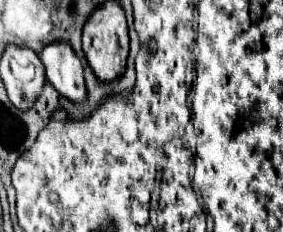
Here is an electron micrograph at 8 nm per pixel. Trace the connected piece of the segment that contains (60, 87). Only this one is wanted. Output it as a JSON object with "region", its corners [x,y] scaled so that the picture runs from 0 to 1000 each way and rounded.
{"region":[[[177,185],[148,211],[141,254],[163,289],[163,332],[184,375],[254,444],[304,435],[304,358],[283,254],[240,185]]]}

